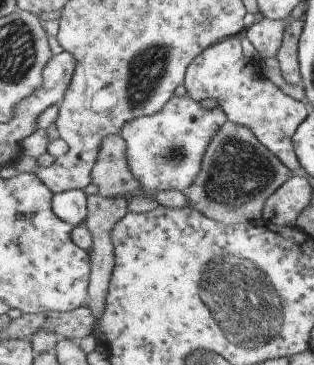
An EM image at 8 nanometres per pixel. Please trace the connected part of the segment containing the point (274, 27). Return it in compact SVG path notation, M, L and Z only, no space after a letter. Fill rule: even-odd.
M263 18L246 29L246 37L263 59L276 58L282 46L288 22Z

